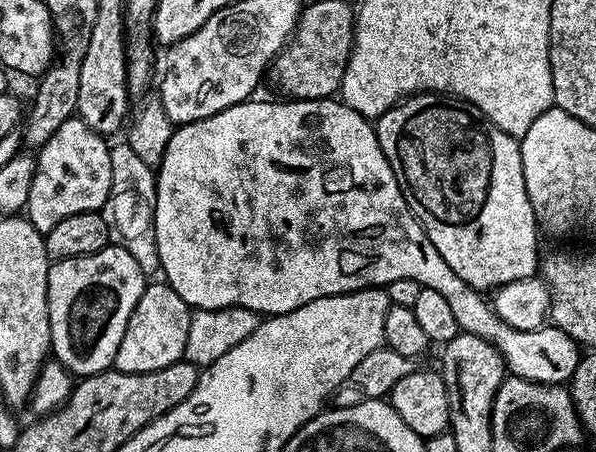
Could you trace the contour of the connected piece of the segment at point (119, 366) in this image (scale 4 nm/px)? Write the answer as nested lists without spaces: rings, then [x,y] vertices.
[[[147,282],[140,301],[136,301],[136,309],[132,309],[132,317],[128,317],[124,337],[120,337],[120,349],[116,349],[113,370],[152,373],[179,362],[186,353],[191,314],[192,309],[184,297],[180,297],[180,293],[176,293],[169,283]]]

